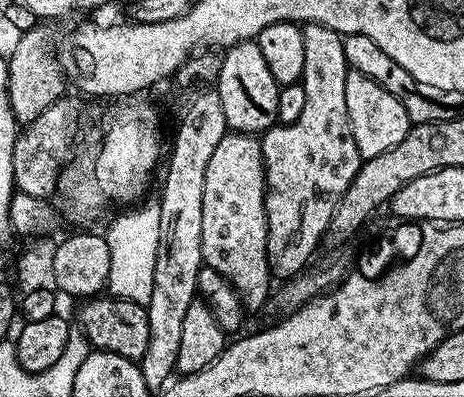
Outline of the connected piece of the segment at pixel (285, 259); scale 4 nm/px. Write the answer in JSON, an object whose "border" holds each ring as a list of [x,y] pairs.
{"border":[[[307,23],[302,32],[306,44],[306,64],[302,79],[306,105],[302,107],[302,116],[287,124],[274,125],[259,135],[266,183],[264,207],[268,221],[268,267],[276,280],[295,278],[311,263],[308,261],[311,260],[316,245],[326,238],[336,205],[342,200],[346,188],[350,188],[362,161],[358,144],[354,144],[354,136],[350,132],[346,112],[346,76],[350,67],[344,51],[344,38],[337,30],[312,23]]]}

